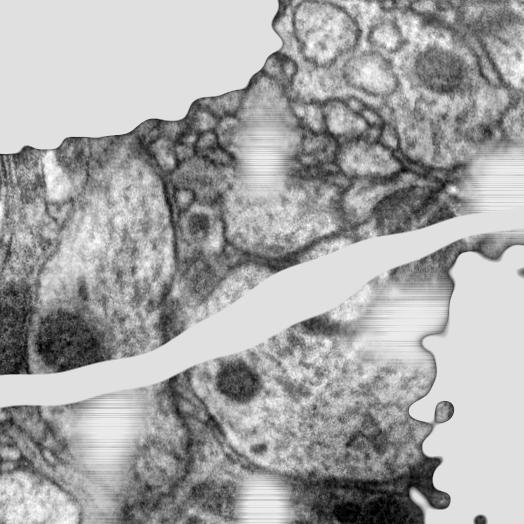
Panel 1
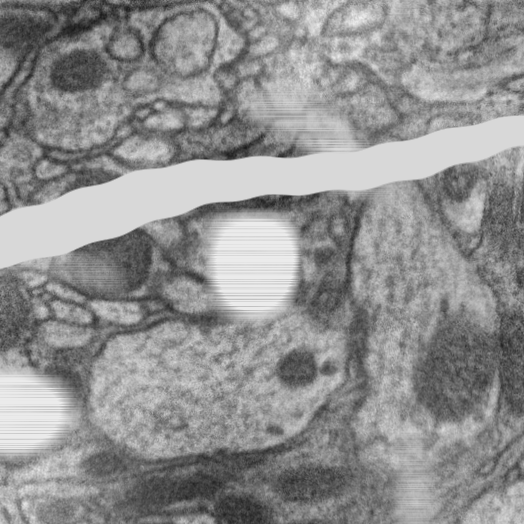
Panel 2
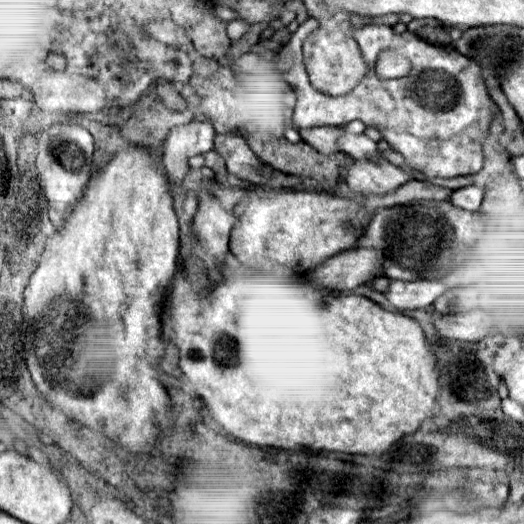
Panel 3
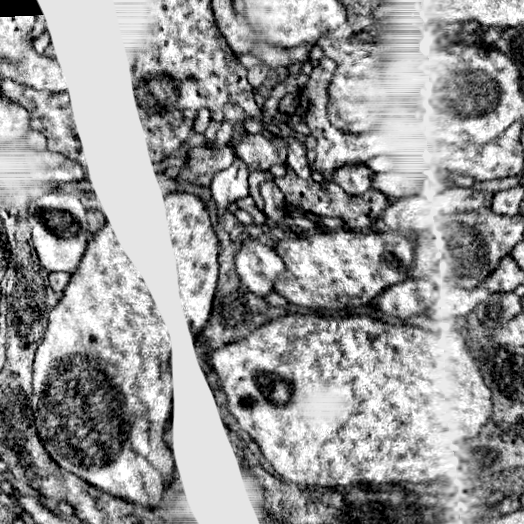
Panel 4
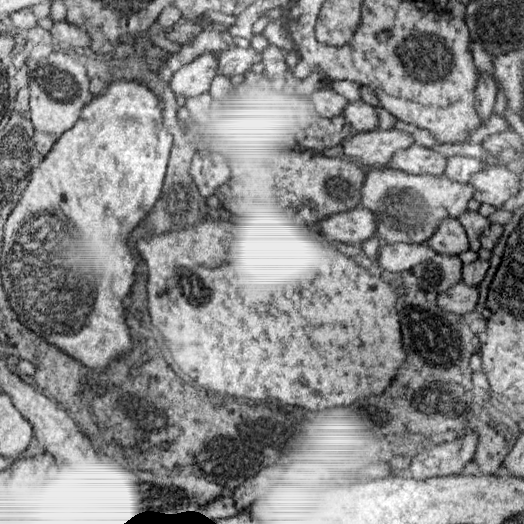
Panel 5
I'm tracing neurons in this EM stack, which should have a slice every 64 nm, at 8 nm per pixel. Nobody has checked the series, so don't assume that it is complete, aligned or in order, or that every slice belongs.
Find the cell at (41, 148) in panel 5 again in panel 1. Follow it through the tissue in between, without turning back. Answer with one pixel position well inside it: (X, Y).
(61, 214)

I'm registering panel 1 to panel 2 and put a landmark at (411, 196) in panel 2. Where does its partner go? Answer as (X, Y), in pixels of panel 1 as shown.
(114, 160)

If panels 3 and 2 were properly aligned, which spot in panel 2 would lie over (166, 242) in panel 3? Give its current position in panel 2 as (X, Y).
(362, 259)

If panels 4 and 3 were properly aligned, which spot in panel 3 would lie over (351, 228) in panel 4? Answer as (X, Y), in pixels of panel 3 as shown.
(316, 191)

